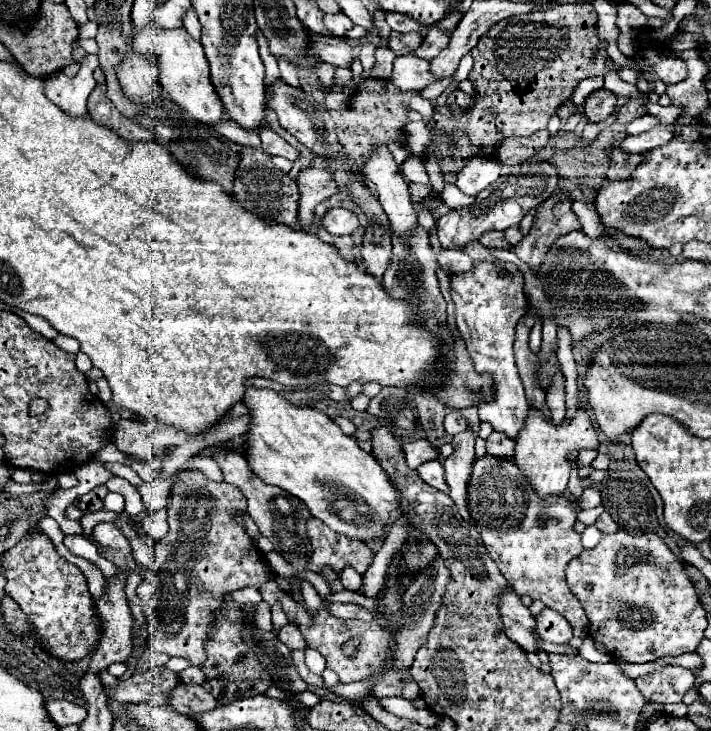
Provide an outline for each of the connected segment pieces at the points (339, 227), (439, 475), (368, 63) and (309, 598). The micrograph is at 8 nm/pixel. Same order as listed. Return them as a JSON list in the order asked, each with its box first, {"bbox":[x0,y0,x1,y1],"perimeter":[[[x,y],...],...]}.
[{"bbox":[320,208,358,236],"perimeter":[[[330,208],[322,218],[320,224],[332,234],[332,236],[342,236],[342,234],[352,234],[358,228],[358,220],[350,210],[344,208]]]},{"bbox":[418,462,448,492],"perimeter":[[[426,462],[426,464],[422,464],[418,468],[418,474],[420,474],[420,478],[426,484],[434,486],[440,492],[448,492],[448,484],[446,484],[446,478],[444,478],[444,468],[442,468],[440,462]]]},{"bbox":[358,42,376,74],"perimeter":[[[366,42],[366,44],[360,44],[360,52],[358,52],[358,58],[362,60],[362,66],[364,66],[364,72],[370,74],[370,68],[374,68],[374,52],[376,52],[376,46]]]},{"bbox":[300,580,324,616],"perimeter":[[[300,580],[300,582],[302,582],[302,596],[304,596],[304,602],[306,602],[306,608],[308,608],[308,612],[312,612],[312,616],[316,616],[318,610],[322,608],[324,600],[316,594],[316,590],[312,588],[312,584],[308,584],[304,580]]]}]

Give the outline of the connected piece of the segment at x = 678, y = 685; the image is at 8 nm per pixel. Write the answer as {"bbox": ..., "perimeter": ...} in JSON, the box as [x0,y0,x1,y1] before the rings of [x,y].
{"bbox":[634,666,694,704],"perimeter":[[[666,666],[658,672],[638,676],[634,682],[648,702],[670,704],[670,702],[682,702],[684,694],[694,684],[694,674],[680,666]]]}

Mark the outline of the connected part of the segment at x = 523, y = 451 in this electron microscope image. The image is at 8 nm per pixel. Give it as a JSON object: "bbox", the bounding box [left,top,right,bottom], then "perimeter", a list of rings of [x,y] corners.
{"bbox":[514,404,598,498],"perimeter":[[[578,404],[578,414],[572,422],[562,422],[560,426],[554,426],[552,420],[542,418],[542,414],[534,408],[530,408],[528,416],[528,426],[524,428],[524,434],[516,440],[516,454],[514,454],[514,464],[522,470],[524,478],[528,484],[534,488],[536,496],[548,498],[548,496],[564,496],[566,494],[566,484],[570,476],[570,462],[566,460],[566,454],[570,450],[582,450],[582,448],[598,448],[598,434],[594,426],[590,424],[590,418],[586,410],[582,408],[584,404]]]}

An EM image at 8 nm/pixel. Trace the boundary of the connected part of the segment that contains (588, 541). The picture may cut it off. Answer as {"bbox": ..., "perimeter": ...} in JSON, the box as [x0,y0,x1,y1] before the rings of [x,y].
{"bbox":[582,526,602,546],"perimeter":[[[586,526],[586,530],[582,532],[582,544],[584,546],[596,546],[602,538],[602,532],[596,526]]]}

